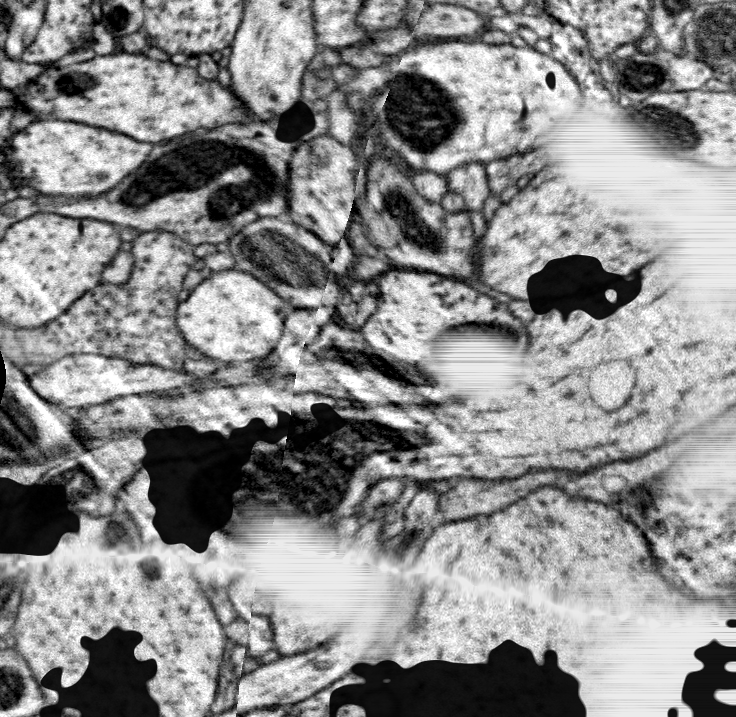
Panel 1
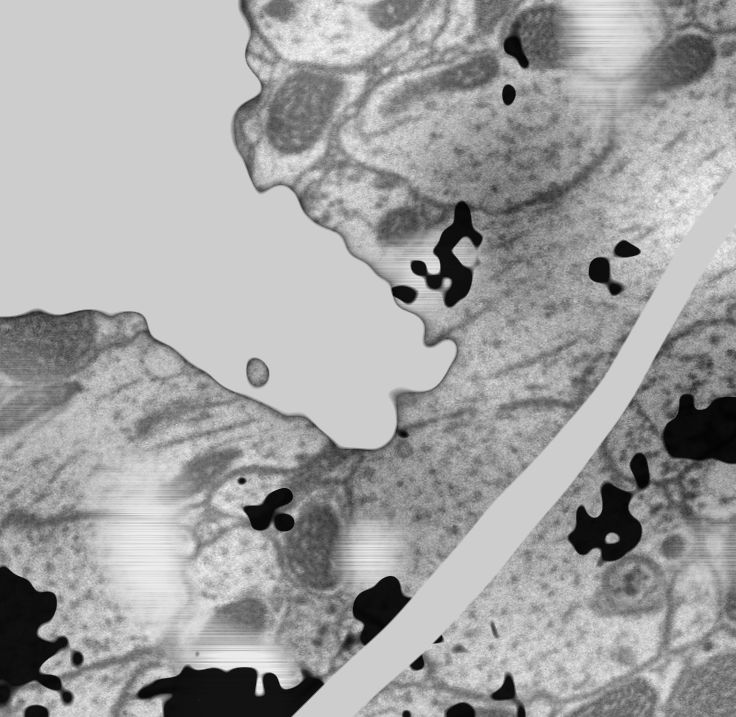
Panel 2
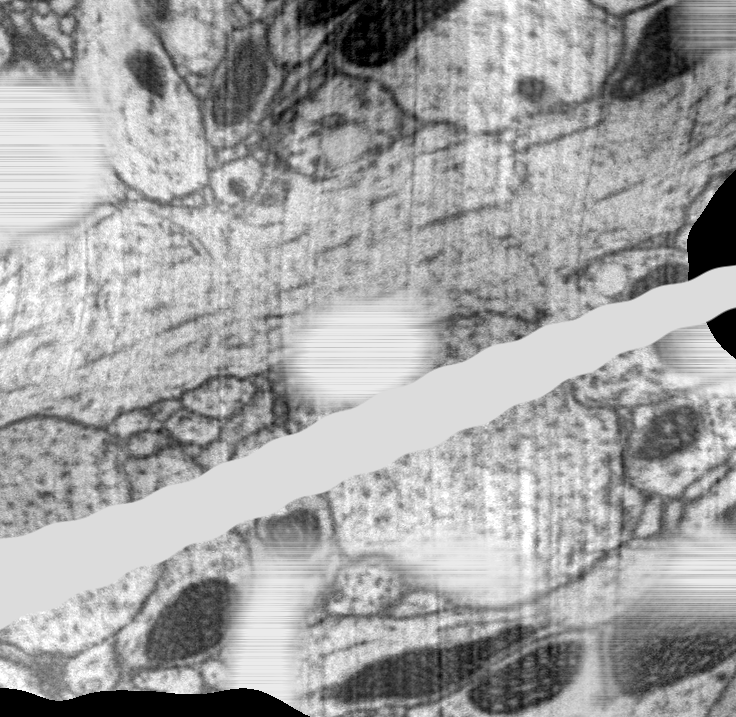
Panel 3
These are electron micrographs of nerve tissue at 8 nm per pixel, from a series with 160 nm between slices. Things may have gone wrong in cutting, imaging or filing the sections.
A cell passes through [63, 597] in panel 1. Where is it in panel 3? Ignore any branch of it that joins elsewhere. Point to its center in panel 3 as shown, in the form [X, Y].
[28, 498]

